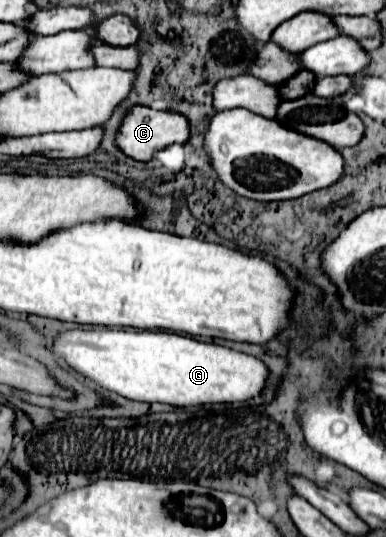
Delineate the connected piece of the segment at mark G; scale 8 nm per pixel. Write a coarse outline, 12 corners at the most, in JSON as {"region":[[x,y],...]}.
{"region":[[69,330],[51,350],[129,400],[261,396],[255,356],[161,330]]}

